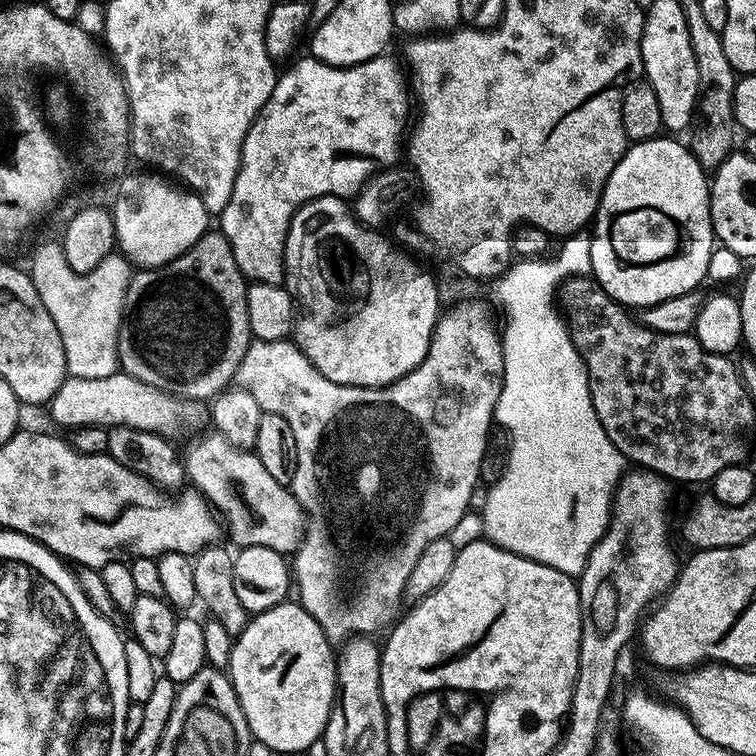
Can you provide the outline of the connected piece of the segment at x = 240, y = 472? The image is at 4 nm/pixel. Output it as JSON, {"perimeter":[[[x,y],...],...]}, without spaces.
{"perimeter":[[[208,435],[200,438],[205,440],[195,441],[197,444],[189,450],[188,456],[186,452],[186,476],[191,487],[202,493],[219,513],[227,535],[228,532],[232,535],[236,546],[270,546],[270,550],[295,553],[304,541],[306,517],[291,487],[274,482],[262,462],[258,462],[255,451],[232,448],[226,438]]]}

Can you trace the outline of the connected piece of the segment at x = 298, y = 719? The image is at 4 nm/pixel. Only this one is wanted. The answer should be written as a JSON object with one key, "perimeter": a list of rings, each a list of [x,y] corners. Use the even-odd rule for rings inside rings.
{"perimeter":[[[285,602],[265,612],[255,613],[242,634],[235,637],[227,671],[253,737],[272,749],[273,753],[304,754],[323,737],[324,727],[332,713],[332,702],[336,698],[334,648],[322,626],[318,626],[316,619],[301,604]]]}

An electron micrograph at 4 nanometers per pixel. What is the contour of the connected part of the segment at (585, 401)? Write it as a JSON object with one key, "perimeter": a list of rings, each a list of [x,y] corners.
{"perimeter":[[[573,234],[563,241],[560,253],[553,260],[546,258],[520,258],[509,266],[505,272],[501,272],[496,284],[496,296],[500,299],[500,304],[504,307],[504,316],[508,319],[508,325],[503,325],[502,339],[504,342],[504,385],[500,391],[500,397],[496,403],[496,415],[494,417],[497,425],[505,424],[508,432],[512,435],[512,449],[508,452],[508,465],[504,468],[504,473],[496,480],[496,485],[488,492],[488,497],[484,500],[482,507],[482,517],[484,519],[484,536],[491,543],[505,548],[507,552],[518,554],[522,558],[530,558],[534,562],[542,562],[554,570],[562,570],[562,574],[573,578],[579,578],[584,573],[584,567],[588,564],[588,555],[592,552],[592,547],[599,542],[602,533],[608,528],[608,517],[612,504],[612,494],[615,491],[620,477],[626,471],[626,461],[624,455],[610,442],[606,430],[602,430],[602,422],[598,422],[598,414],[594,414],[594,402],[590,398],[590,386],[588,385],[588,375],[584,360],[576,352],[572,339],[568,334],[568,326],[564,323],[561,313],[554,305],[554,293],[560,285],[569,278],[584,278],[591,273],[592,259],[590,258],[590,246],[592,237],[588,234]]]}

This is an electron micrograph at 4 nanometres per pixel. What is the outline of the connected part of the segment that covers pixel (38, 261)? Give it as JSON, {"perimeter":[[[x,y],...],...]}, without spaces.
{"perimeter":[[[52,242],[40,245],[33,252],[30,275],[42,298],[42,306],[50,310],[58,334],[62,334],[69,376],[106,378],[114,374],[118,370],[116,347],[120,341],[120,322],[124,318],[124,299],[128,281],[134,275],[128,257],[123,254],[107,256],[94,270],[78,274],[70,270],[70,262],[66,262],[59,242]]]}

